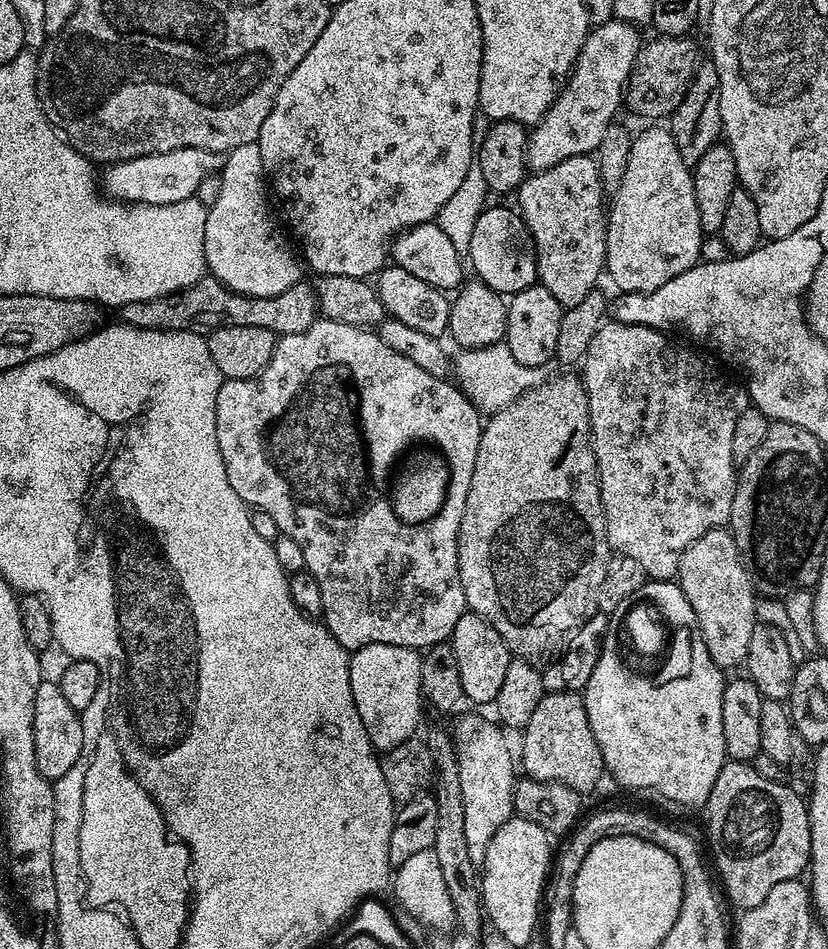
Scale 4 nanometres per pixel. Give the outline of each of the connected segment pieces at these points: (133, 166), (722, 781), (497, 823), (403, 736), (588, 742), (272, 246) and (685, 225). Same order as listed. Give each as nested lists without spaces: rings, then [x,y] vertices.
[[[179,148],[149,156],[136,156],[133,160],[118,160],[103,169],[102,188],[116,202],[166,206],[193,199],[202,180],[217,171],[216,160],[217,153],[204,148]]]
[[[728,760],[722,770],[718,770],[718,778],[714,778],[714,790],[710,790],[706,805],[708,848],[712,851],[711,863],[722,885],[723,895],[728,895],[737,904],[737,909],[758,906],[758,902],[762,902],[762,898],[766,898],[766,894],[778,886],[778,882],[801,879],[809,867],[812,851],[808,806],[805,797],[800,797],[794,789],[788,787],[787,783],[762,778],[751,763],[742,760]]]
[[[464,716],[457,722],[456,730],[454,729],[462,802],[465,803],[466,843],[470,858],[477,866],[483,865],[490,838],[494,838],[502,825],[513,819],[512,795],[518,779],[518,764],[517,761],[516,764],[512,761],[508,740],[503,736],[505,733],[489,720],[483,720],[480,716]]]
[[[389,644],[362,646],[351,653],[348,665],[354,706],[358,706],[366,734],[377,753],[392,752],[417,735],[422,705],[421,657],[417,649]]]
[[[549,692],[544,695],[542,702],[538,702],[538,707],[534,709],[534,715],[530,717],[530,722],[524,729],[522,729],[522,736],[524,736],[524,764],[522,760],[522,772],[525,777],[533,780],[541,780],[547,784],[565,784],[570,786],[573,790],[581,794],[592,792],[600,784],[600,775],[605,775],[606,769],[604,766],[604,759],[600,753],[598,742],[594,738],[594,730],[590,730],[590,718],[586,714],[586,706],[584,705],[583,695],[579,692]]]
[[[259,143],[247,144],[246,146],[238,146],[233,152],[227,153],[223,157],[224,168],[221,169],[221,175],[223,178],[222,191],[219,193],[218,202],[214,203],[212,207],[208,208],[208,217],[206,218],[206,238],[204,239],[204,262],[207,271],[211,275],[215,276],[216,279],[221,280],[221,282],[226,285],[230,290],[235,292],[241,292],[247,296],[273,296],[274,294],[282,294],[282,290],[286,290],[290,286],[301,283],[302,276],[300,276],[300,264],[301,261],[298,259],[296,261],[296,256],[292,253],[292,248],[288,245],[288,240],[284,237],[285,229],[279,228],[276,225],[276,220],[274,217],[268,213],[268,196],[270,200],[270,184],[266,179],[266,173],[264,171],[264,163],[262,162],[262,154],[260,153]]]
[[[648,126],[644,133],[633,139],[630,146],[629,162],[626,164],[625,173],[622,175],[621,185],[614,189],[613,198],[610,200],[610,207],[606,212],[606,243],[608,245],[608,258],[606,261],[607,275],[612,275],[612,280],[617,284],[620,292],[653,292],[658,290],[658,286],[666,286],[666,282],[670,282],[670,278],[678,278],[678,274],[682,274],[686,270],[690,270],[701,259],[700,247],[704,244],[706,233],[704,227],[700,225],[700,211],[698,210],[698,202],[694,194],[694,182],[692,181],[692,173],[689,168],[682,162],[682,154],[678,154],[678,146],[674,142],[671,131],[667,127],[656,128],[660,126]]]

